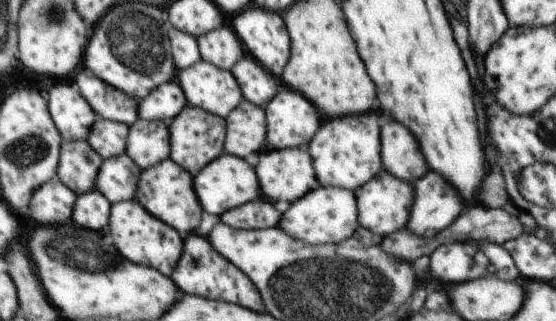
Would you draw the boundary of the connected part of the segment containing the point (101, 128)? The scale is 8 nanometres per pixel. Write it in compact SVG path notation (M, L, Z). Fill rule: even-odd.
M96 117L87 142L101 158L115 158L126 152L129 126Z

